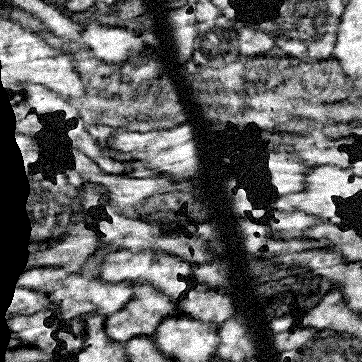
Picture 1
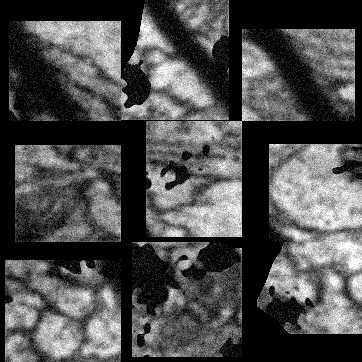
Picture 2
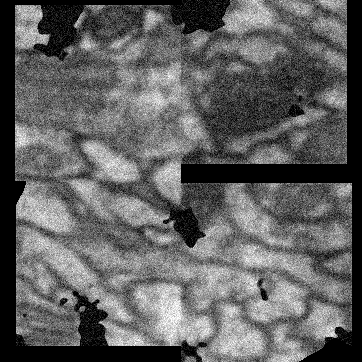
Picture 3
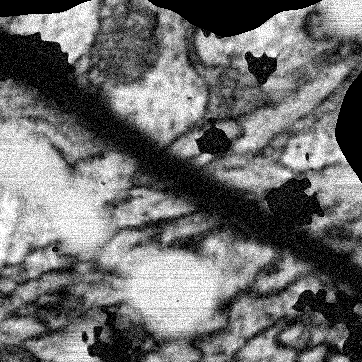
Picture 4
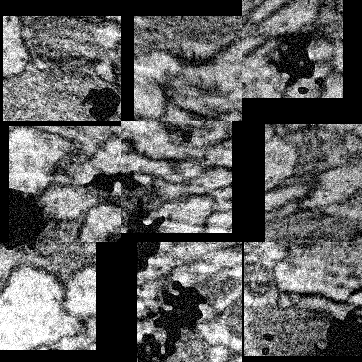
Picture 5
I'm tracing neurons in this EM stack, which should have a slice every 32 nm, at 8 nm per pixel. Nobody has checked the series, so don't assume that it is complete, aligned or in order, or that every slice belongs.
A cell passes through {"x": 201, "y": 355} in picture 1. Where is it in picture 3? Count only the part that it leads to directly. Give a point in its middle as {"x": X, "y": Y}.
{"x": 327, "y": 323}

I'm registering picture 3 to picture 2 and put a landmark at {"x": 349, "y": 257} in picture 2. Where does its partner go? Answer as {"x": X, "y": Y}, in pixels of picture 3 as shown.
{"x": 250, "y": 286}

